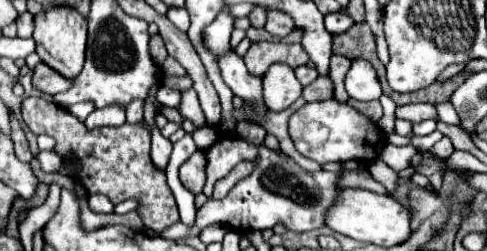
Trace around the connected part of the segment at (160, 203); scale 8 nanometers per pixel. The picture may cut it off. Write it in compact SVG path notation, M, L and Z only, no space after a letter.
M27 97L21 107L23 121L29 125L29 129L35 135L49 135L57 141L55 151L69 163L73 163L77 169L81 165L81 171L75 173L75 181L81 179L83 187L93 193L107 195L113 205L125 201L125 199L139 199L141 207L139 213L145 221L147 229L163 231L171 227L173 223L179 223L179 211L175 197L165 181L165 173L155 169L149 147L151 147L151 133L143 129L139 123L129 124L125 122L121 127L102 127L95 129L93 133L85 129L85 125L75 119L69 111L57 107L55 103L49 103L41 97Z

